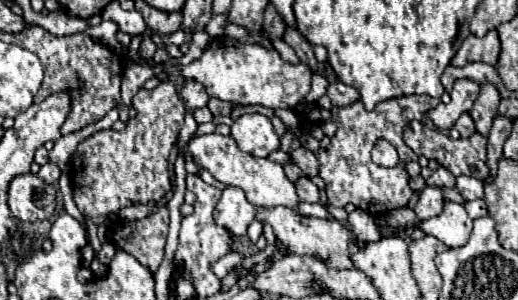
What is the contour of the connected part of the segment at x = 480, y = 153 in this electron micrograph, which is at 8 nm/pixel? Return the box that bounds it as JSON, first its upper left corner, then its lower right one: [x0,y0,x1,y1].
[402,120,490,180]

